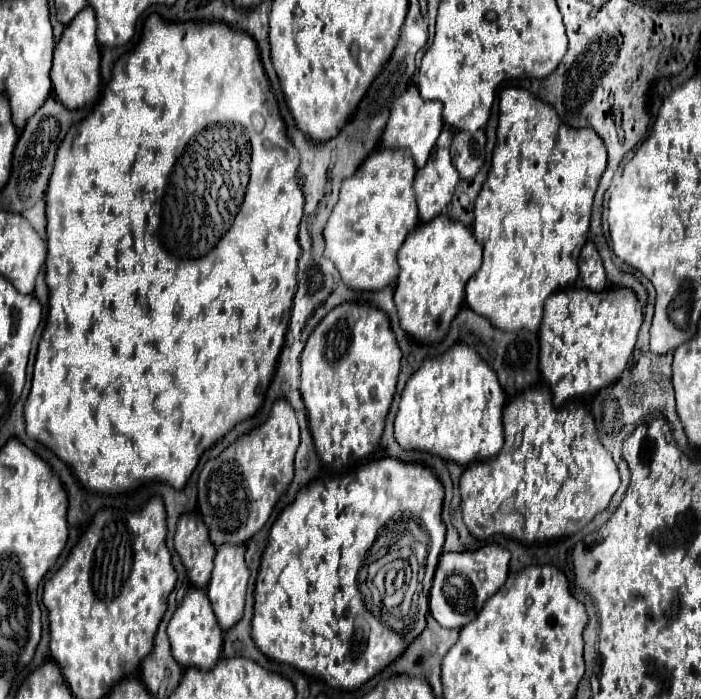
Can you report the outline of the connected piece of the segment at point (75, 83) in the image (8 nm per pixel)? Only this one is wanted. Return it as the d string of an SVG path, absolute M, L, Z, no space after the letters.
M90 5L76 15L76 19L64 29L60 41L56 43L50 79L56 93L54 97L68 109L84 107L86 103L96 99L100 85L100 51L96 41L96 15Z

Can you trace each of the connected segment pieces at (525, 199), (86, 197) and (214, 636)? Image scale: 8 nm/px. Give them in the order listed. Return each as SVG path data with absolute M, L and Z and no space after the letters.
M506 89L500 95L500 123L498 123L498 139L496 139L496 149L494 149L494 157L492 157L492 167L488 171L488 179L482 185L476 203L474 203L474 237L476 241L480 241L484 245L484 257L482 257L482 267L476 275L472 275L472 279L465 285L464 301L476 313L484 315L494 327L502 329L502 331L518 331L518 329L528 329L528 331L538 331L540 323L542 323L542 307L546 297L550 297L554 291L560 289L568 289L576 283L578 279L578 257L580 251L586 243L586 235L588 235L588 225L590 225L590 209L592 209L592 197L596 193L600 175L604 173L606 167L606 145L604 141L596 135L594 129L574 129L574 127L566 127L552 105L544 103L542 99L530 95L526 89Z
M152 15L144 23L140 43L116 61L112 79L96 109L66 133L66 139L58 147L46 191L46 285L50 291L50 309L38 345L24 419L28 435L68 463L86 489L102 493L132 491L150 479L166 481L174 489L182 489L198 457L234 425L252 417L262 405L284 343L296 291L296 259L300 255L298 231L304 213L298 165L298 151L286 135L256 41L246 31L236 31L222 21L172 23Z
M190 587L174 611L170 623L168 623L168 637L174 651L174 659L182 663L182 667L202 667L210 669L220 659L222 653L222 629L212 613L208 595L200 587Z

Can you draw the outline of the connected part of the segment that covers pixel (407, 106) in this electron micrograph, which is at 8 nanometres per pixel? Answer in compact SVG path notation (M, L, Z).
M410 85L394 103L396 107L390 113L390 119L386 123L384 135L382 135L382 145L388 149L408 149L416 161L416 167L422 169L426 165L426 159L430 157L436 139L442 131L442 107L438 103L424 101L418 93L416 85Z

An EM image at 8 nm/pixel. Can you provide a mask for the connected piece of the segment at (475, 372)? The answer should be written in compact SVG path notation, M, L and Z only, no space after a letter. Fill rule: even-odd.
M456 343L446 353L432 359L424 359L420 369L408 379L394 419L394 437L404 449L428 451L442 459L452 459L458 465L468 465L472 461L492 457L502 449L504 405L506 405L506 395L498 383L494 369L486 361L482 361L482 357L476 353L474 347L466 343Z

